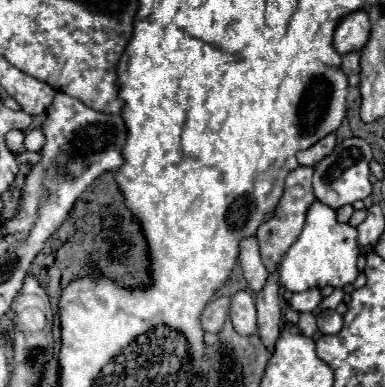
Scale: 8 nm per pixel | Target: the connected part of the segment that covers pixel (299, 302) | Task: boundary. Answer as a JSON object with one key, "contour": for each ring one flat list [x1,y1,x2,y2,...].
{"contour":[[314,288,314,290,306,290,306,292,292,294,292,298,290,298,288,306,290,306,294,312,302,314,302,312,312,312,312,310,320,304,320,300,322,300,320,290,318,290,318,288]]}

